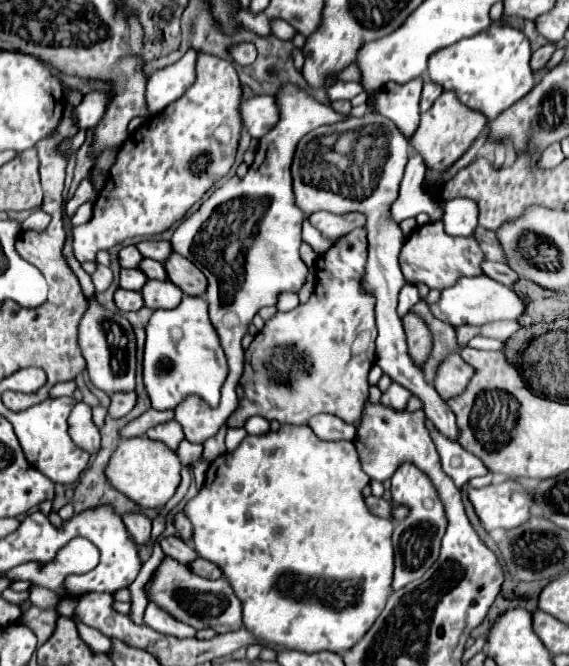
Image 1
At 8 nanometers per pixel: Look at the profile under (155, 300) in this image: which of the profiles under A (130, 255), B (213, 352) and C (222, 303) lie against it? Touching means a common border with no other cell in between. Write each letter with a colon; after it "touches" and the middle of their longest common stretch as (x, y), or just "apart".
A: apart
B: touches (170, 308)
C: apart

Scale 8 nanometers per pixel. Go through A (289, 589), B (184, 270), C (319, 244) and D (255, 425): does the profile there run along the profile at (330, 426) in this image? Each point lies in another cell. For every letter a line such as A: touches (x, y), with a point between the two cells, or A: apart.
A: touches (325, 439)
B: apart
C: apart
D: apart

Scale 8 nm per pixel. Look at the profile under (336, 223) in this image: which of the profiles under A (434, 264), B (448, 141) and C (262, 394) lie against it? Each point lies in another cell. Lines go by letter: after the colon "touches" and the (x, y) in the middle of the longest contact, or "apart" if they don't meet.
A: apart
B: apart
C: touches (350, 231)

